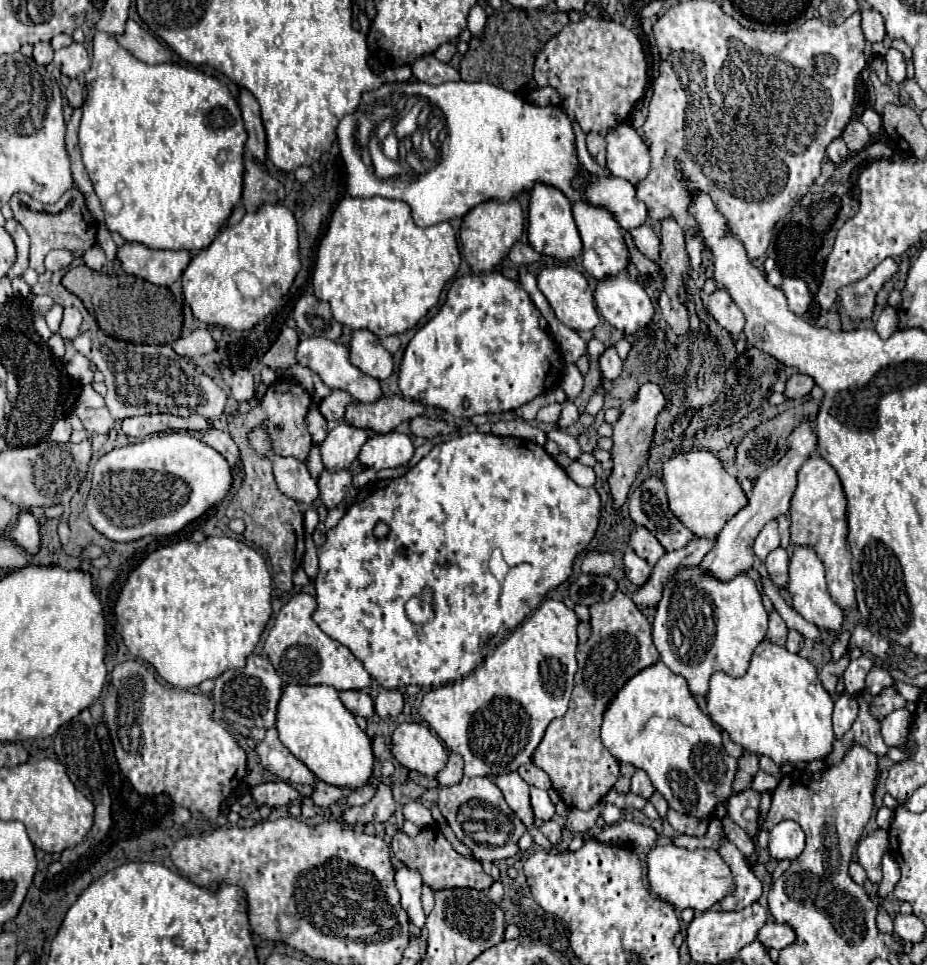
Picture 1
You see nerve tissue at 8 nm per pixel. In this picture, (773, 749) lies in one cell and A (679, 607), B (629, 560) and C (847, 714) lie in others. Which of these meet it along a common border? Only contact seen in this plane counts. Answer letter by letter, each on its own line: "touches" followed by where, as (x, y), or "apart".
A: touches (729, 673)
B: apart
C: touches (831, 721)

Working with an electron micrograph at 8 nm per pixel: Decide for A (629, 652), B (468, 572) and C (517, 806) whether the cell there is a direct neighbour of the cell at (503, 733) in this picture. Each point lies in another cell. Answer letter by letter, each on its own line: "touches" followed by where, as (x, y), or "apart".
A: touches (567, 705)
B: touches (491, 649)
C: touches (501, 773)

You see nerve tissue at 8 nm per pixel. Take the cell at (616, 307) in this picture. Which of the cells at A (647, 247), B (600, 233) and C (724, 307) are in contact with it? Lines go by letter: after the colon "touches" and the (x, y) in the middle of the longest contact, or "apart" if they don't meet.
A: apart
B: touches (610, 275)
C: apart

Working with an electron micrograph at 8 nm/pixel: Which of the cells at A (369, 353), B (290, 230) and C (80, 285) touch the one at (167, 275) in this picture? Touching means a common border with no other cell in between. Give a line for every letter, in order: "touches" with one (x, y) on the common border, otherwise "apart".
A: apart
B: touches (186, 266)
C: touches (151, 283)

